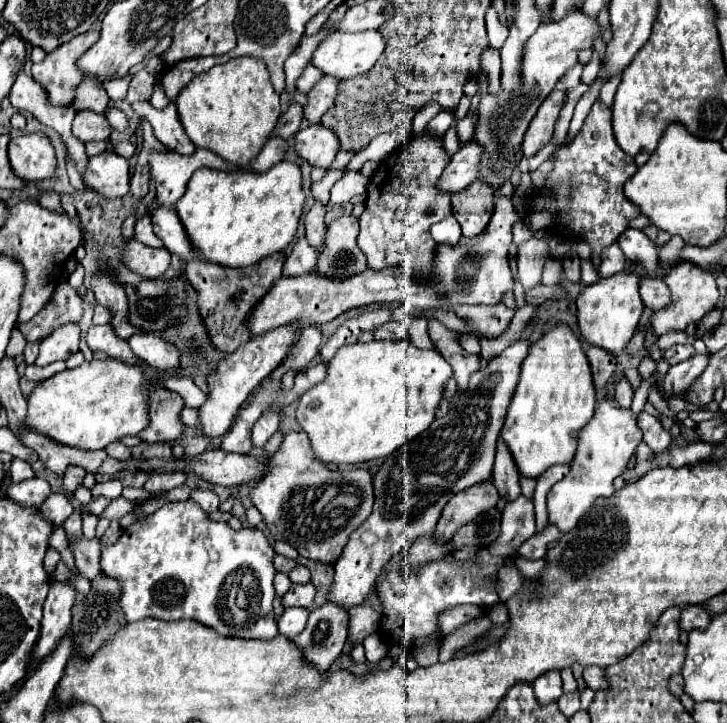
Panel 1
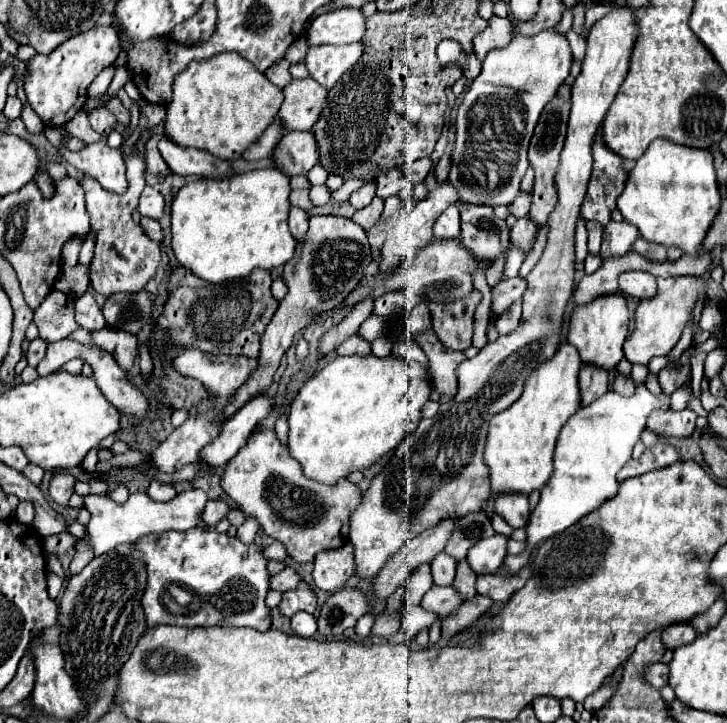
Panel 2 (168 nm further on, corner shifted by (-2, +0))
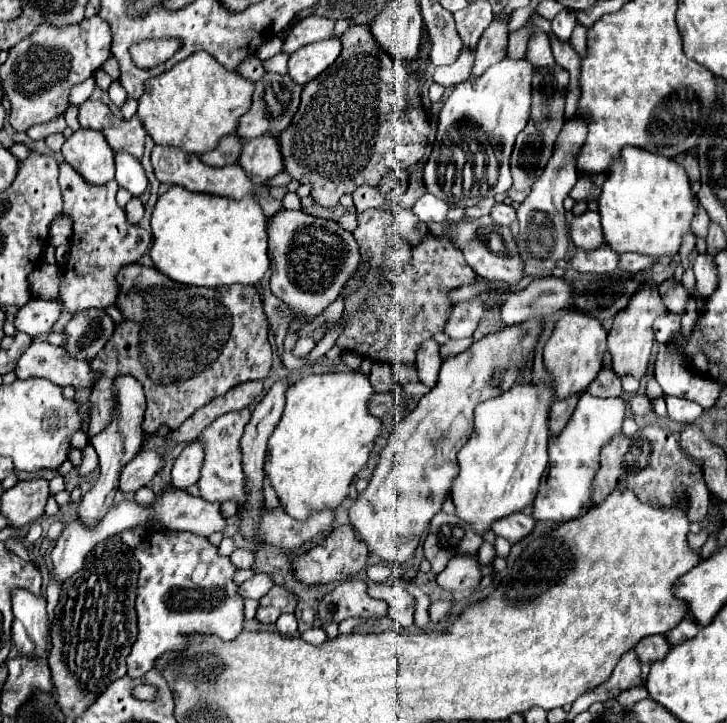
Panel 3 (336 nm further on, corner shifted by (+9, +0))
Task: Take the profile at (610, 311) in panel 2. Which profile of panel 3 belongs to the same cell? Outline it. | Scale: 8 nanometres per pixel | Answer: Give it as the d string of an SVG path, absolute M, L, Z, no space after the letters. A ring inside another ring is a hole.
M569 310L555 324L549 342L543 348L543 360L551 376L557 376L557 398L569 396L573 392L583 392L595 380L597 372L603 368L603 354L607 350L607 330L603 324L579 310Z

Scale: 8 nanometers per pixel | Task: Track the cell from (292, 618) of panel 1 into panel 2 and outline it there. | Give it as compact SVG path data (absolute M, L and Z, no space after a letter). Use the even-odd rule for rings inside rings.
M296 612L292 618L290 618L290 624L292 624L292 630L296 636L302 636L302 638L310 638L316 634L316 618L312 614L306 614L306 612Z

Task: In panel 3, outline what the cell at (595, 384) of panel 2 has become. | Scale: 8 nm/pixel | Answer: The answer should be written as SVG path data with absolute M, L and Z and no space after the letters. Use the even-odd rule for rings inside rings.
M571 394L571 396L563 398L563 400L555 400L553 402L551 422L549 422L551 424L551 434L557 434L557 432L561 432L561 428L565 428L567 420L573 414L573 410L575 410L575 406L577 406L577 402L579 402L581 396L583 394Z

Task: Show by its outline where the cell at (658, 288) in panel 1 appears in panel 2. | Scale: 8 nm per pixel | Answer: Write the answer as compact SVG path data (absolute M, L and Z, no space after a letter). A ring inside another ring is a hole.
M622 272L618 276L620 290L638 300L650 298L656 294L656 278L646 272Z

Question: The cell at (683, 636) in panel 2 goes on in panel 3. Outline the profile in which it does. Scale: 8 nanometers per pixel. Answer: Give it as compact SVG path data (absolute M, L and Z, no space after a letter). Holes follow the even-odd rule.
M647 636L643 638L637 646L635 646L635 652L639 656L641 662L655 662L655 660L661 660L661 656L665 656L669 652L669 642L665 640L665 636Z

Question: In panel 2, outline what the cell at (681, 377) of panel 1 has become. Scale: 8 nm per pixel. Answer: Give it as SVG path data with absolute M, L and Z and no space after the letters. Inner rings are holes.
M638 386L636 394L630 398L616 392L606 392L604 396L600 396L600 400L594 400L590 406L580 408L580 412L576 412L576 416L572 416L572 420L564 424L554 454L554 476L542 488L540 502L526 526L528 548L522 554L506 556L504 560L504 566L512 574L516 574L530 562L530 548L558 532L564 532L574 522L588 516L606 500L616 496L616 474L632 456L632 448L640 440L640 434L646 428L646 418L654 408L670 408L670 396L654 396L646 386Z

